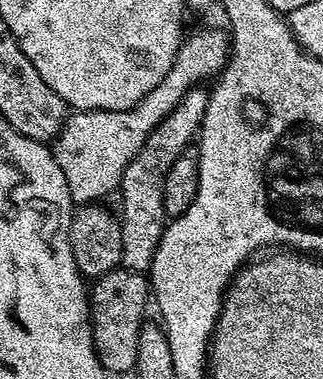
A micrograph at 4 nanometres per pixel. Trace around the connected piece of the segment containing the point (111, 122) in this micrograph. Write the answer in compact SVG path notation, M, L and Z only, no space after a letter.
M201 30L182 41L167 76L163 76L163 80L159 80L159 84L155 84L155 88L151 88L151 92L130 110L79 110L65 118L51 142L51 149L59 168L63 168L74 203L93 204L105 200L112 190L114 193L120 187L127 164L131 164L139 148L143 148L150 132L190 90L205 84L201 82L209 77L220 75L231 53L230 35L222 30Z

